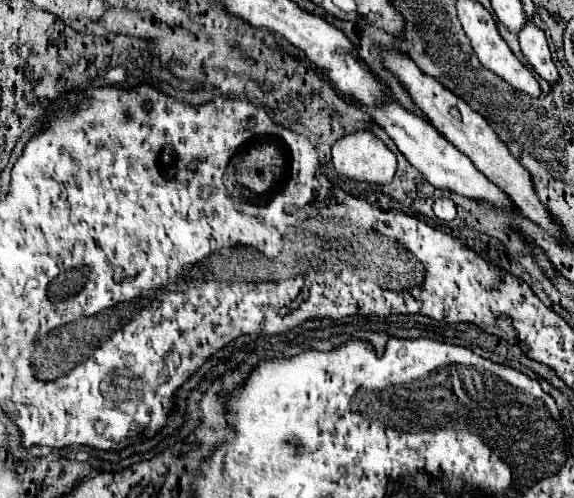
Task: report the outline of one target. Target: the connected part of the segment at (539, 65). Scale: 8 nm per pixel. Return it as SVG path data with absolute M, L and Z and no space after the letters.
M527 22L519 32L519 46L521 52L525 56L525 60L533 66L533 70L547 82L557 82L557 68L551 62L551 52L547 46L547 38L545 32L541 28L537 28L533 22Z

